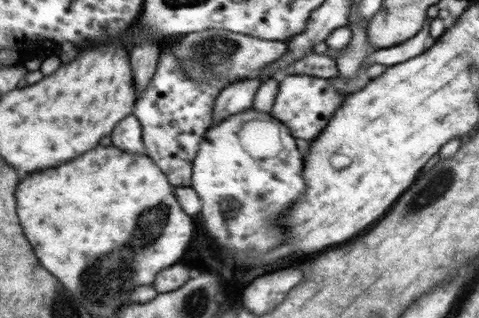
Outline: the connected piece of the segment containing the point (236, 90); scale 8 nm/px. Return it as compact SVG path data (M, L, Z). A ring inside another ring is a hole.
M258 76L255 77L256 79L244 79L240 83L226 85L215 103L215 117L211 127L225 121L230 115L242 113L253 107L254 96L261 84Z

